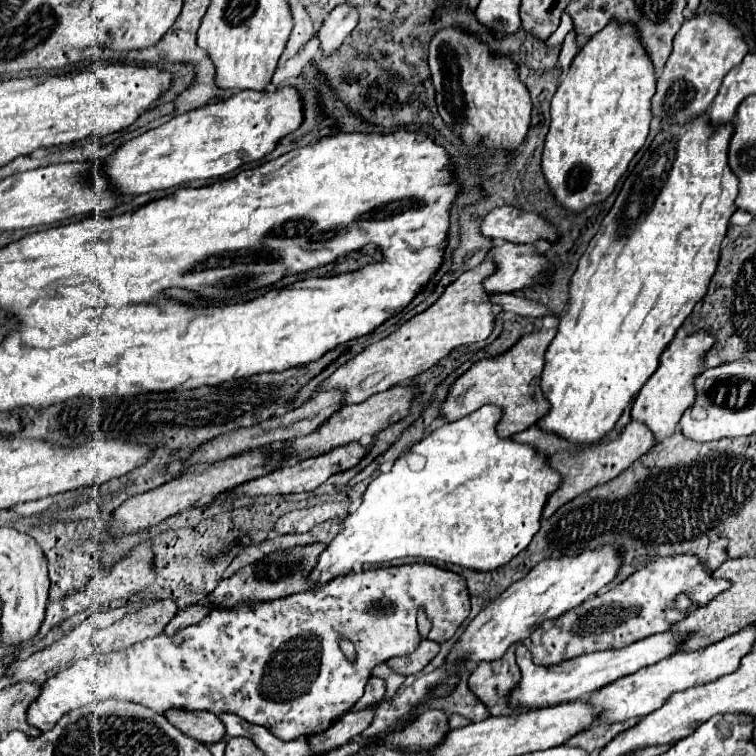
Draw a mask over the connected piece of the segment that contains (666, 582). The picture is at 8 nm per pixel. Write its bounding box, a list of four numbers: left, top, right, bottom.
[522,554,730,666]

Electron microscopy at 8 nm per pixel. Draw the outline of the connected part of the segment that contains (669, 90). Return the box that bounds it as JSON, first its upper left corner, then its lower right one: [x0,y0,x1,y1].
[652,14,748,124]

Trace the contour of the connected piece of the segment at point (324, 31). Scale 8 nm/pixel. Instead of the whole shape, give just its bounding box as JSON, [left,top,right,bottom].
[318,4,358,56]

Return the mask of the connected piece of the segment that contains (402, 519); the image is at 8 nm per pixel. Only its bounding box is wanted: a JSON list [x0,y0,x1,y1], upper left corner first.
[308,406,560,590]

